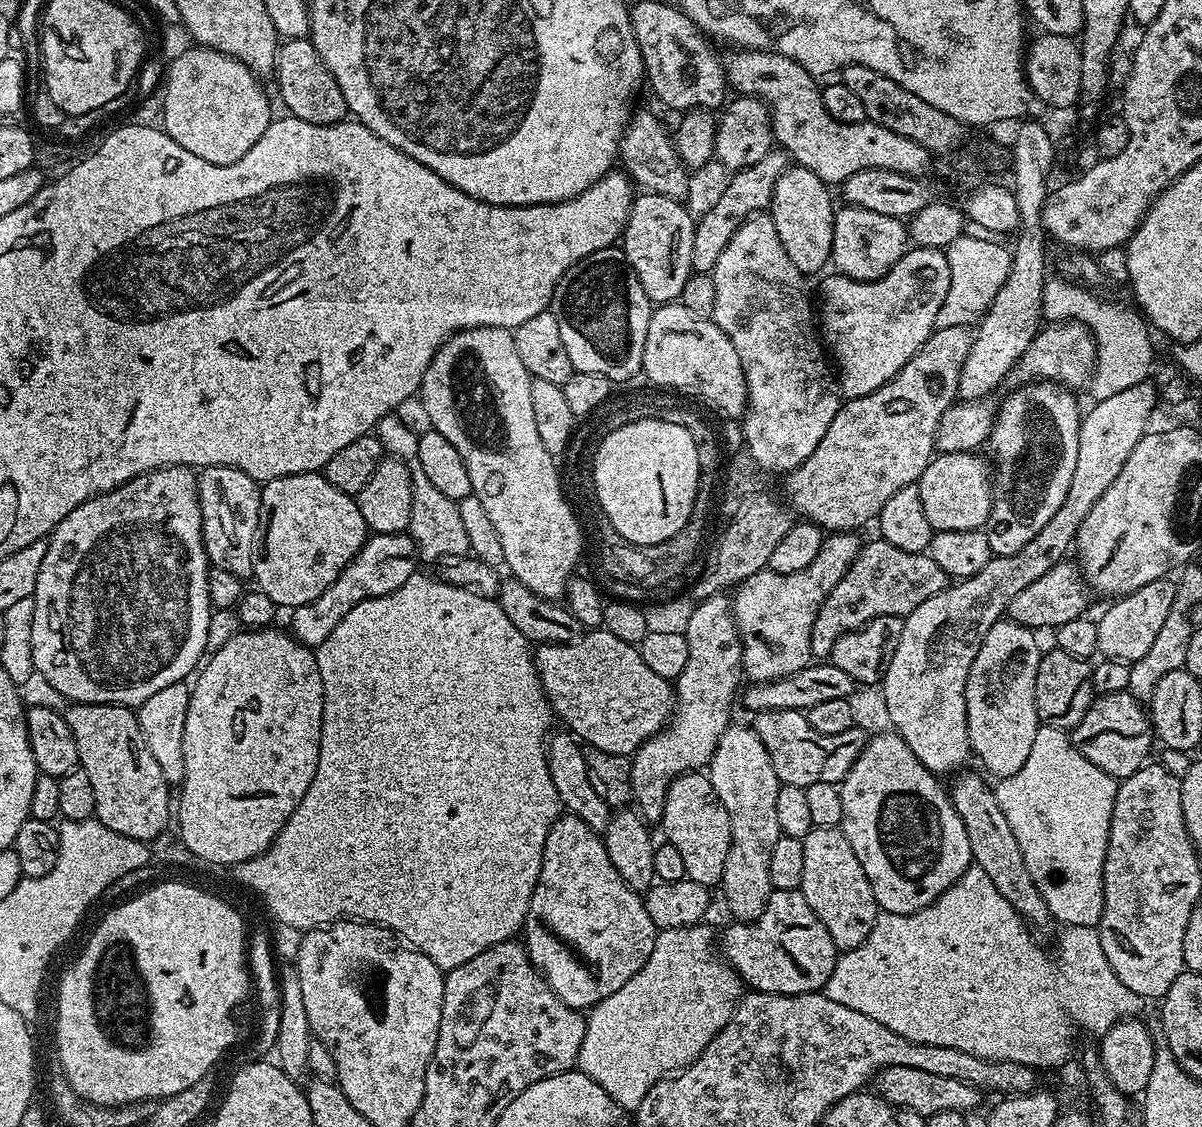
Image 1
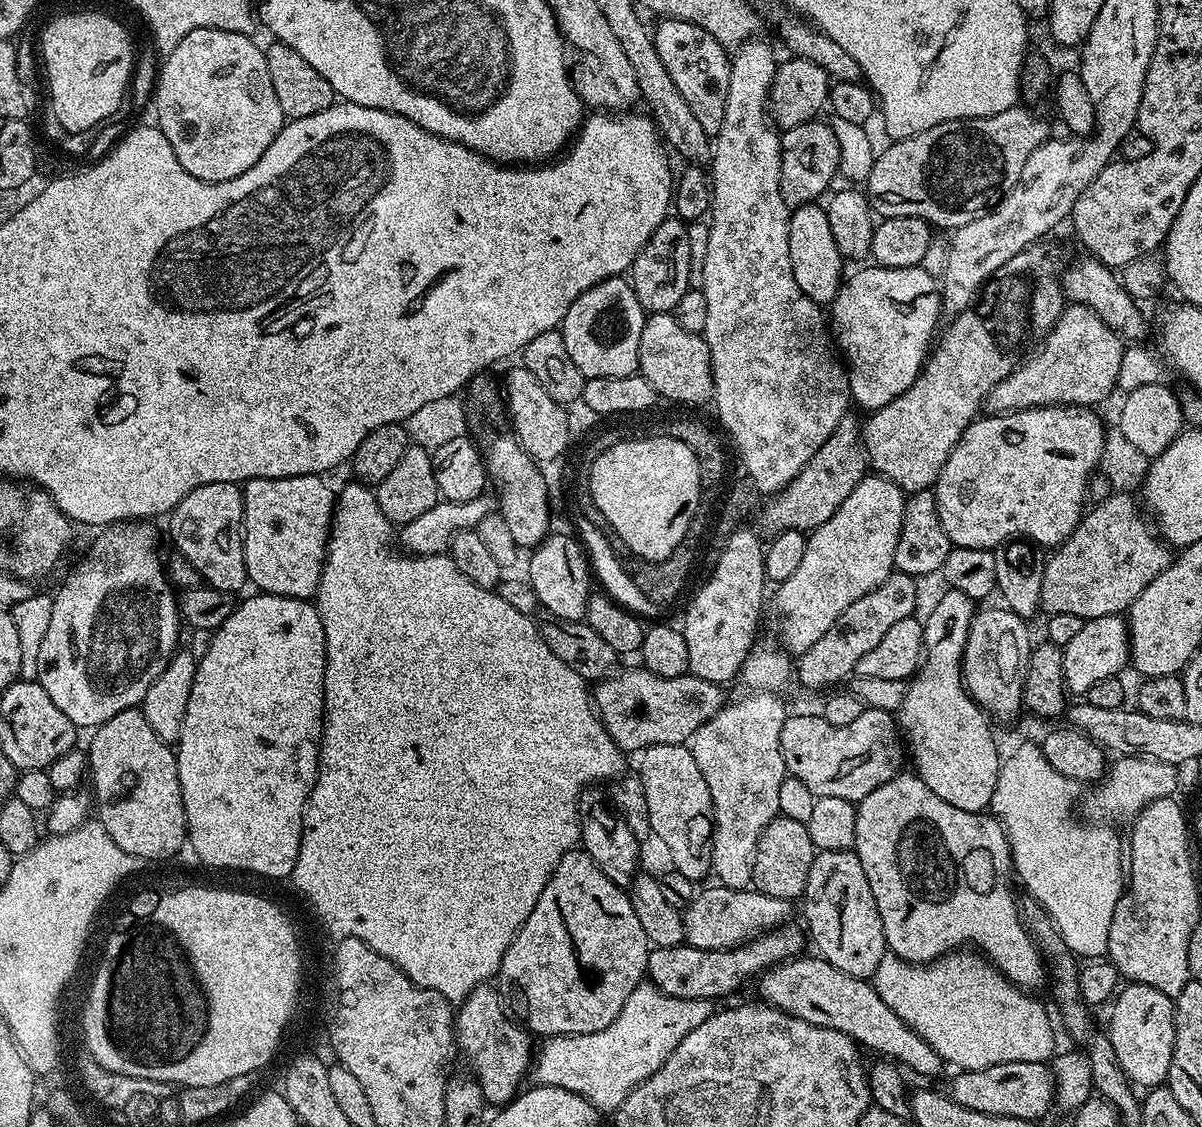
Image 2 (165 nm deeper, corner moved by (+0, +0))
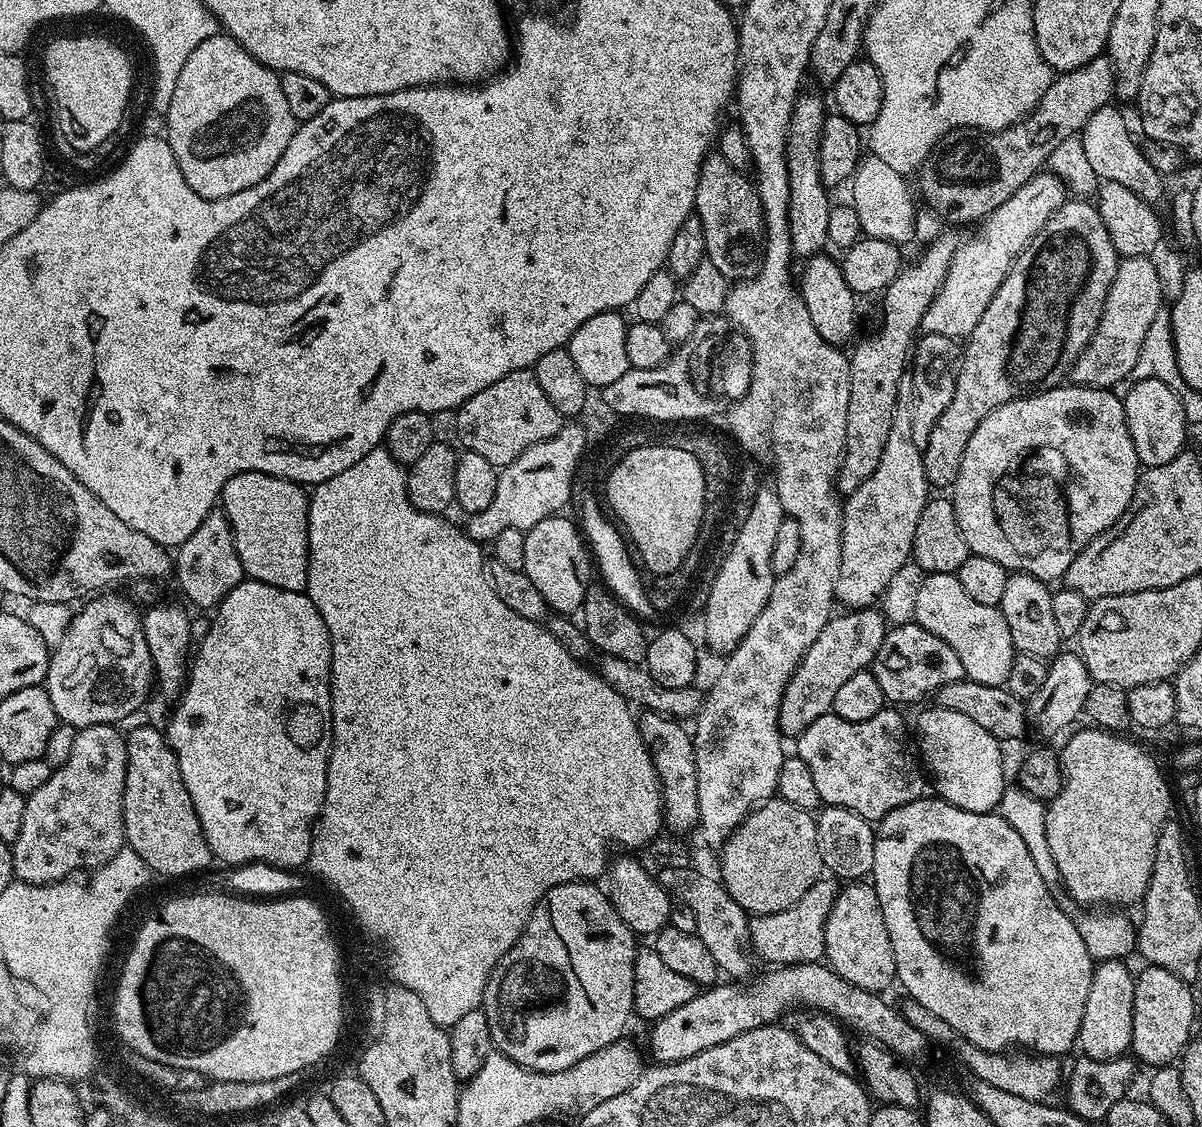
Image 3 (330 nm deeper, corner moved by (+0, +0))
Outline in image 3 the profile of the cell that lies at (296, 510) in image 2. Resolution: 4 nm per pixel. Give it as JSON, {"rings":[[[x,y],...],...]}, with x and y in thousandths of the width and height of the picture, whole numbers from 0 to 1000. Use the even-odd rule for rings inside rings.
{"rings":[[[205,419],[188,428],[183,436],[185,453],[193,465],[193,476],[205,514],[242,525],[255,523],[257,443],[250,430],[235,422]]]}

